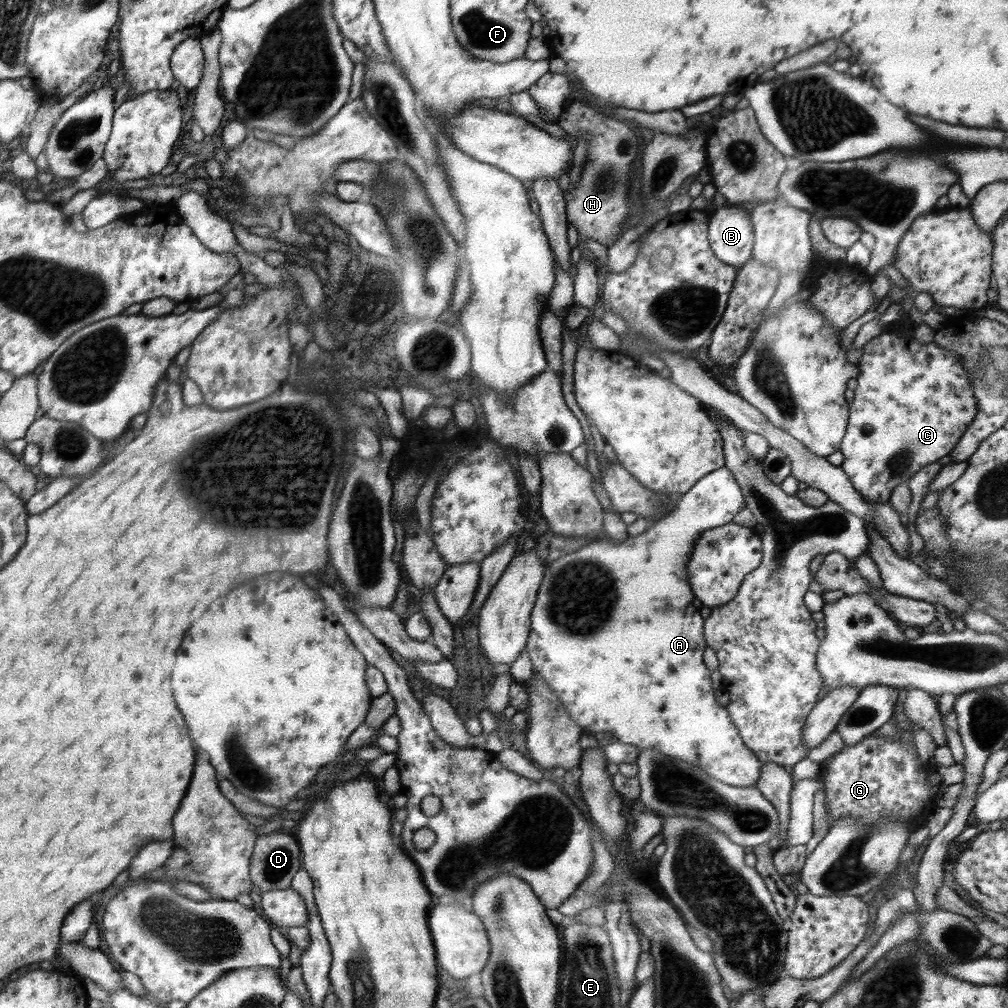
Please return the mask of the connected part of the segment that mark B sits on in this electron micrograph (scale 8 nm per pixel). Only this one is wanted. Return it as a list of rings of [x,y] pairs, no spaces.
[[[725,204],[715,207],[708,221],[708,242],[716,258],[738,270],[752,258],[754,226],[750,209]]]

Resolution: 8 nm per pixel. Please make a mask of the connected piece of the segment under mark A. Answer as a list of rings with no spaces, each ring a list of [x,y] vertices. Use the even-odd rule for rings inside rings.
[[[722,466],[722,468],[716,468],[716,470],[712,470],[712,472],[697,480],[688,492],[680,496],[679,501],[676,502],[676,507],[666,517],[656,520],[654,525],[646,529],[646,532],[642,532],[638,536],[626,537],[624,541],[618,542],[608,538],[592,540],[580,549],[563,554],[554,561],[546,561],[544,579],[540,582],[536,603],[534,603],[532,615],[530,615],[531,624],[526,652],[530,656],[533,672],[538,672],[538,676],[544,678],[546,684],[552,688],[552,692],[558,696],[562,708],[568,712],[570,720],[576,722],[576,725],[580,728],[584,728],[591,733],[612,732],[613,736],[618,738],[618,742],[635,746],[641,752],[644,752],[644,750],[664,752],[664,756],[674,758],[674,760],[684,760],[686,764],[700,768],[702,772],[706,772],[708,776],[712,776],[712,778],[716,778],[724,784],[737,787],[756,787],[756,781],[758,781],[758,775],[760,775],[760,769],[762,769],[762,762],[744,744],[726,707],[720,706],[716,701],[711,685],[711,671],[704,665],[702,660],[702,654],[707,648],[703,632],[704,619],[701,618],[699,610],[696,610],[692,603],[695,596],[692,593],[690,581],[688,581],[688,567],[686,567],[688,566],[688,560],[690,560],[690,554],[694,550],[694,544],[702,536],[702,532],[732,522],[734,516],[740,510],[744,510],[744,506],[747,506],[747,504],[740,486],[736,483],[734,474],[728,468]]]

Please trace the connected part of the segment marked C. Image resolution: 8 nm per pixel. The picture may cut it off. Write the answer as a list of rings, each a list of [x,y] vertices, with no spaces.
[[[888,332],[875,336],[868,341],[863,347],[863,354],[858,366],[860,366],[860,375],[856,378],[856,390],[850,393],[849,398],[849,420],[847,423],[846,433],[843,436],[840,452],[843,454],[844,460],[841,464],[842,469],[848,475],[848,479],[852,482],[854,489],[860,496],[864,496],[865,500],[874,503],[888,502],[893,489],[902,483],[907,484],[907,480],[912,477],[914,472],[920,468],[938,461],[938,459],[949,455],[952,447],[956,445],[960,435],[962,435],[970,422],[976,415],[976,401],[972,397],[967,373],[961,366],[961,361],[953,354],[936,346],[934,342],[927,344],[919,344],[914,342],[913,334],[890,334]]]

